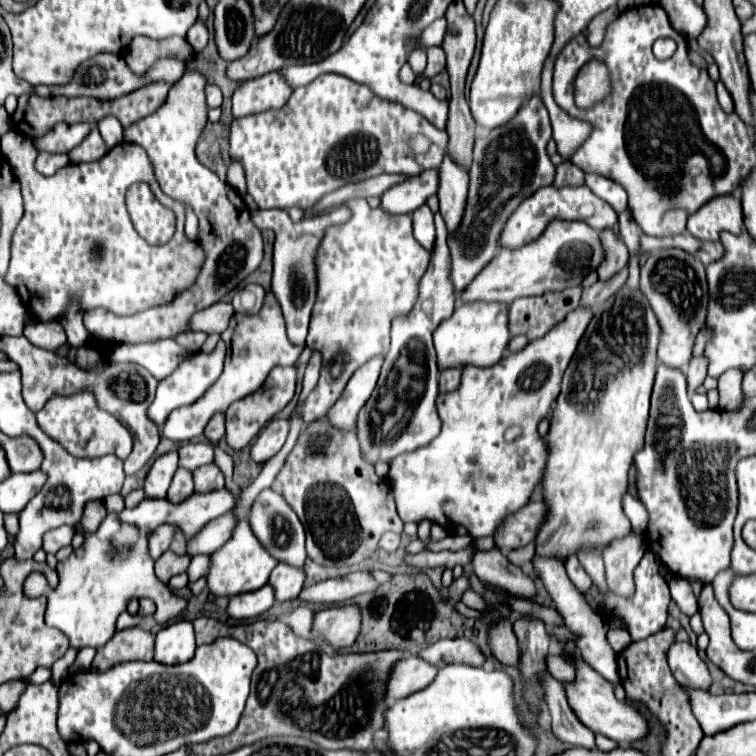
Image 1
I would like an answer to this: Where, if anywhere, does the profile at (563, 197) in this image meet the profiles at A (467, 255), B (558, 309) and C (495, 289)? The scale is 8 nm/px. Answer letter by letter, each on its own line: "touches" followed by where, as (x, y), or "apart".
A: touches (515, 209)
B: apart
C: touches (545, 229)

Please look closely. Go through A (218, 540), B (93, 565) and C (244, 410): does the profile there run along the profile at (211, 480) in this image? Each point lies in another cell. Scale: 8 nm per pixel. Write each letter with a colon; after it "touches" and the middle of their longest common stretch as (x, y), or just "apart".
A: apart
B: touches (209, 491)
C: apart

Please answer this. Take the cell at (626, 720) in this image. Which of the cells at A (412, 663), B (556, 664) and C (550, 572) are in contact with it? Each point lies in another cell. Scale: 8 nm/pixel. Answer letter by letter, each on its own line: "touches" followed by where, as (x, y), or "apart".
A: apart
B: touches (571, 666)
C: touches (593, 667)

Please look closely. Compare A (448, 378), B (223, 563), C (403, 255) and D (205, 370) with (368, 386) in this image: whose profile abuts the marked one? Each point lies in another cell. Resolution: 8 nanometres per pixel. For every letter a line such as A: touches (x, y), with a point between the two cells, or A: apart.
A: apart
B: apart
C: touches (349, 379)
D: apart

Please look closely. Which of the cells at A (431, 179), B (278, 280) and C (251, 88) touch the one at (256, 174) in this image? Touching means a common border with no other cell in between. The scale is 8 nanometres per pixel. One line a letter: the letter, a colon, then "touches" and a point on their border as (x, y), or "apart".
A: touches (422, 172)
B: touches (271, 208)
C: touches (266, 110)

